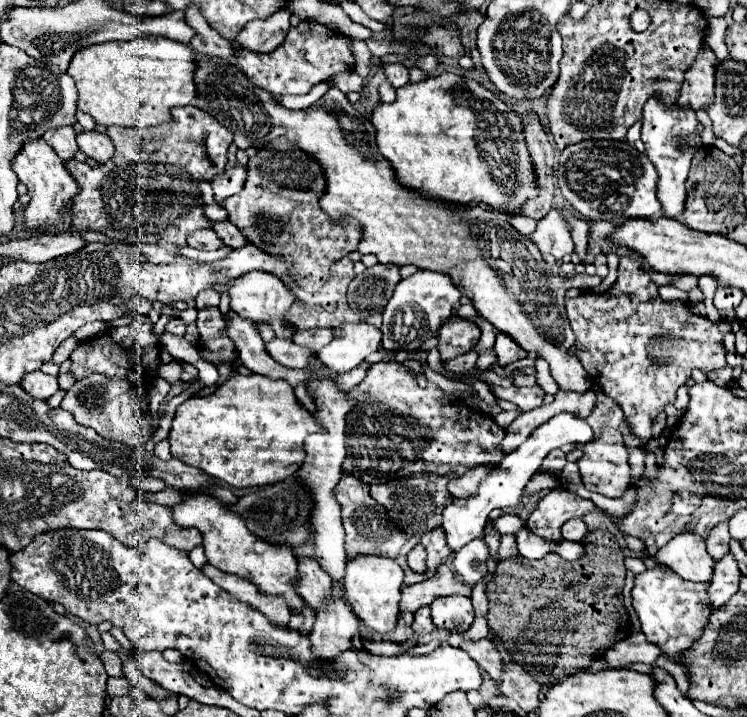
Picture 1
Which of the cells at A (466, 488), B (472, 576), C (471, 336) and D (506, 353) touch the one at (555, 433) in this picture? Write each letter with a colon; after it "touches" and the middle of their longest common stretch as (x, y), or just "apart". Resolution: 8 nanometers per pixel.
A: touches (479, 484)
B: touches (467, 543)
C: apart
D: apart

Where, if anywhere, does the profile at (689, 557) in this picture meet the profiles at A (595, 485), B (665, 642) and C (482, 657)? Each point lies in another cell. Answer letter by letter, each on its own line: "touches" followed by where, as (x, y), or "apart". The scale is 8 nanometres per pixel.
A: apart
B: touches (688, 580)
C: apart

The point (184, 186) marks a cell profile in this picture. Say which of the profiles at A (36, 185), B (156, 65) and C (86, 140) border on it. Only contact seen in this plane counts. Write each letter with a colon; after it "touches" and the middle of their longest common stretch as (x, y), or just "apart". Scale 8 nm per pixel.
A: touches (73, 196)
B: touches (151, 126)
C: touches (112, 148)

